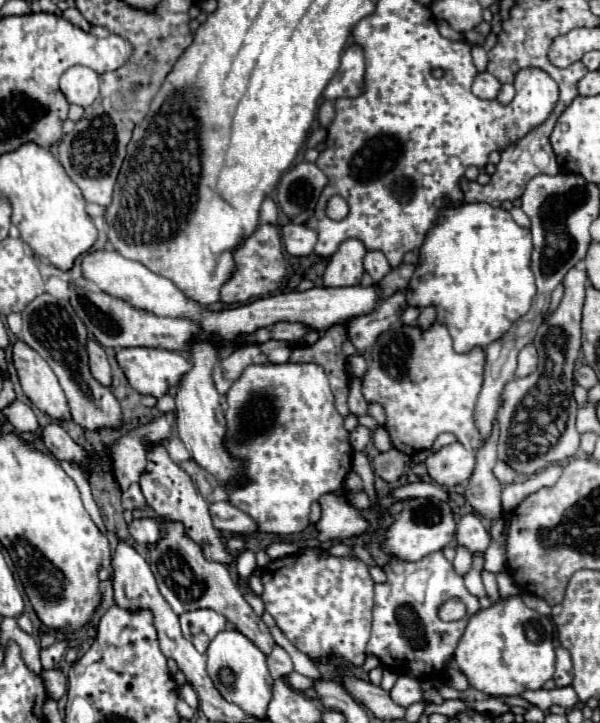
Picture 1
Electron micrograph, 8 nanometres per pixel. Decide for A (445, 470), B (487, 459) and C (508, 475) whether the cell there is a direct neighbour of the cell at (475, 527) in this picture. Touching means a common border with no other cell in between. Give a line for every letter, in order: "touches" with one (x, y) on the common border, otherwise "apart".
A: apart
B: touches (480, 516)
C: apart

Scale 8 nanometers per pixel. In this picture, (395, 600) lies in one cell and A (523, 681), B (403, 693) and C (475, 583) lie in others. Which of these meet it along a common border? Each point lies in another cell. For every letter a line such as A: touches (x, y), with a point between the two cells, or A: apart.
A: touches (463, 632)
B: touches (410, 675)
C: touches (467, 588)

